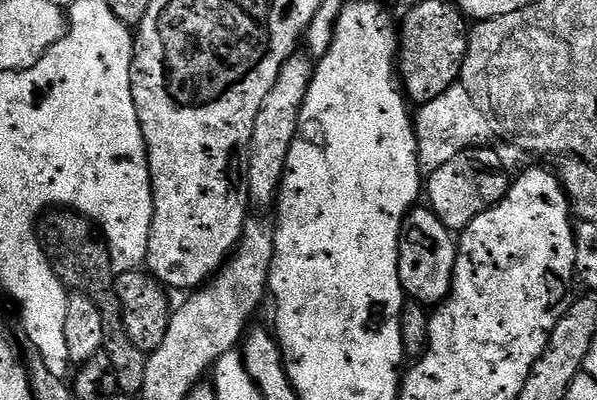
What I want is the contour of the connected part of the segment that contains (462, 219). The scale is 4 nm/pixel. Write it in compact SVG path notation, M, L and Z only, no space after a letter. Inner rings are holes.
M489 146L468 148L466 152L455 154L447 166L439 166L439 170L428 173L428 207L454 234L460 233L472 220L479 218L479 214L496 206L509 193L511 176L501 169L501 156L493 150Z

